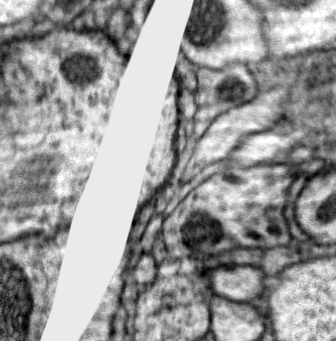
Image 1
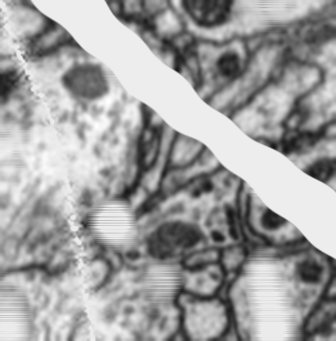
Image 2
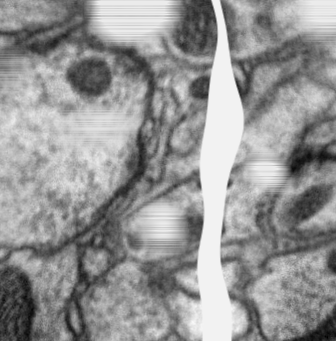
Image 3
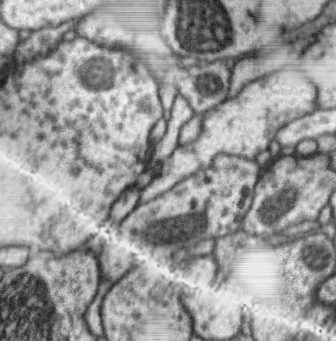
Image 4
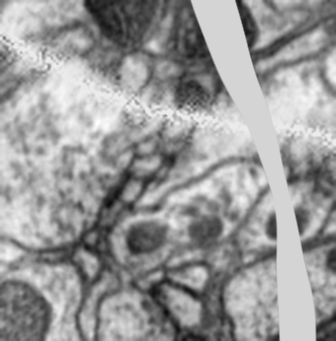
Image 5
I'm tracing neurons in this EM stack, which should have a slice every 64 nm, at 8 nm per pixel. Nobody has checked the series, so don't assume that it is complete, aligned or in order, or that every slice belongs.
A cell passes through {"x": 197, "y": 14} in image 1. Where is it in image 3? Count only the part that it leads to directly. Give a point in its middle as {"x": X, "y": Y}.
{"x": 206, "y": 26}

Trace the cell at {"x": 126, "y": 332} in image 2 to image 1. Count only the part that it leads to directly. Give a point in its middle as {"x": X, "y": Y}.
{"x": 177, "y": 309}

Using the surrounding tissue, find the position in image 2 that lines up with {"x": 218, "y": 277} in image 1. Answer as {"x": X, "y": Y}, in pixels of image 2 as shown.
{"x": 192, "y": 277}

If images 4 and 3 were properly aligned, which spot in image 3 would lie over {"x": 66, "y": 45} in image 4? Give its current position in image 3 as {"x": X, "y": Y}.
{"x": 58, "y": 50}

